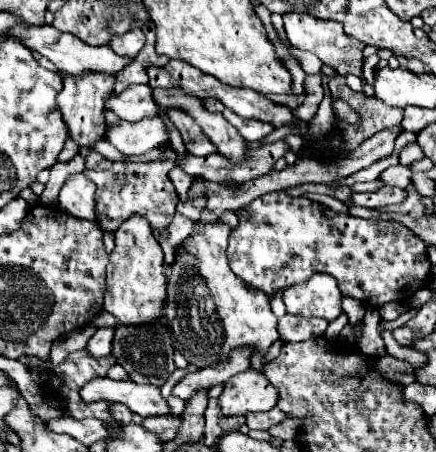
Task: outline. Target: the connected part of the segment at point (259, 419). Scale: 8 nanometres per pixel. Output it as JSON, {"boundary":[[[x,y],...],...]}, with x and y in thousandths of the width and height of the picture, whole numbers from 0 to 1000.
{"boundary":[[[638,900],[610,909],[610,914],[573,914],[564,918],[564,940],[573,949],[619,949],[638,936],[647,936],[651,927],[661,927],[661,918],[651,909],[642,909]]]}

